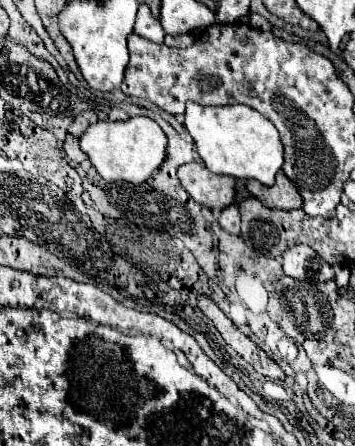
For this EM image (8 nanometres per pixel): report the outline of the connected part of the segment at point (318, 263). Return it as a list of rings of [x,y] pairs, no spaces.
[[[305,244],[285,250],[285,254],[281,256],[281,264],[285,274],[297,280],[319,284],[319,282],[329,282],[335,278],[333,268],[323,258],[319,258],[313,248]]]

